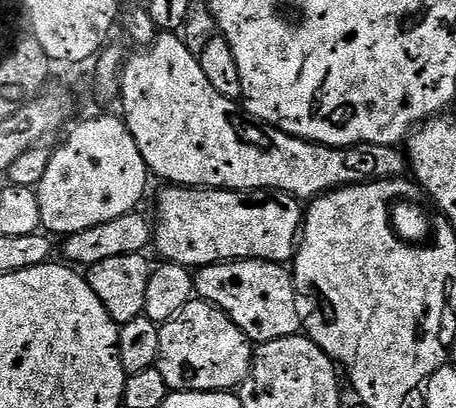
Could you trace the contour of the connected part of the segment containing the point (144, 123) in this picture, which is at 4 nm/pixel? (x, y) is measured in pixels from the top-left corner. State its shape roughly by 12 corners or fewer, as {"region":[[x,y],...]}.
{"region":[[181,35],[122,65],[147,169],[309,202],[396,180],[392,144],[333,148],[251,118]]}

